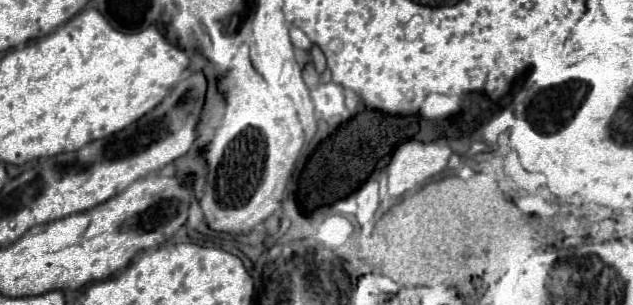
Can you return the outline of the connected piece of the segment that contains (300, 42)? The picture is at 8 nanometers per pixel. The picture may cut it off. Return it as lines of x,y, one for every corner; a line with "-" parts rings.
291,26
291,28
289,28
289,34
291,34
291,42
293,42
295,46
305,48
305,50
311,46
311,40
305,36
305,32
303,32
303,30
299,30
299,28

